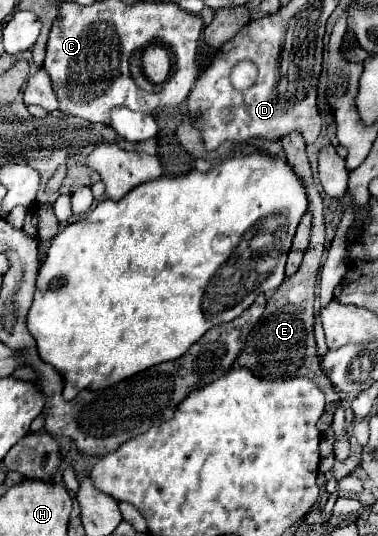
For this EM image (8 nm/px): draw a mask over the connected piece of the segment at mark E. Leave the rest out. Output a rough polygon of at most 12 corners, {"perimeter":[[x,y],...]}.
{"perimeter":[[301,134],[281,140],[313,216],[303,264],[267,300],[233,368],[315,378],[313,290],[325,230]]}

